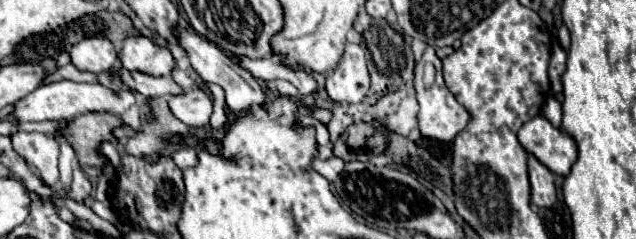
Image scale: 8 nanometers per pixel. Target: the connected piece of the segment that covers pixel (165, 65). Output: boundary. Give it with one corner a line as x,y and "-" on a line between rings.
129,36
119,48
119,62
125,70
137,70
149,76
169,76
175,68
175,58
167,48
153,44
145,36

